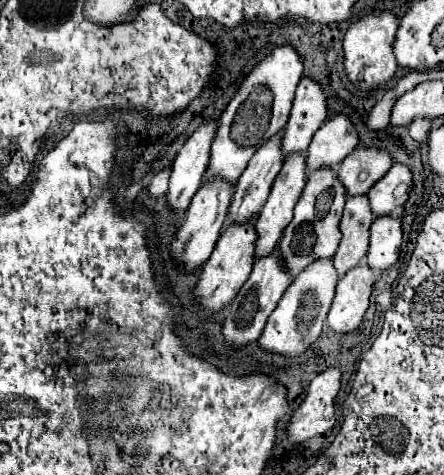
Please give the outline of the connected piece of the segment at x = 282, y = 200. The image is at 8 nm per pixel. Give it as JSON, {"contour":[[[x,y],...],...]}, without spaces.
{"contour":[[[290,155],[286,159],[286,163],[282,165],[274,185],[272,185],[272,191],[270,191],[270,197],[266,201],[266,205],[262,207],[262,213],[258,213],[256,221],[254,221],[254,231],[256,231],[256,245],[254,245],[254,251],[256,251],[256,257],[254,259],[260,259],[260,257],[266,257],[272,253],[272,249],[278,245],[278,239],[282,237],[282,231],[286,229],[288,221],[292,219],[292,211],[294,211],[294,205],[302,193],[306,185],[306,159],[304,155]]]}

